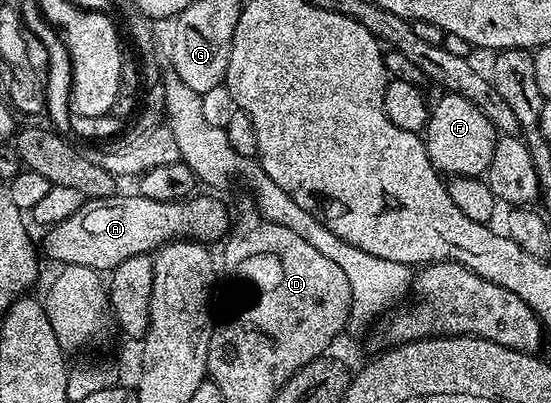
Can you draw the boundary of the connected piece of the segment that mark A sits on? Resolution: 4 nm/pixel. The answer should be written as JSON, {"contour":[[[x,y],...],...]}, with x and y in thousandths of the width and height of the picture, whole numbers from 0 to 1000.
{"contour":[[[212,481],[201,496],[154,511],[82,573],[87,578],[80,586],[80,615],[76,605],[78,633],[103,645],[109,660],[163,660],[163,670],[196,680],[229,650],[229,640],[267,635],[314,598],[336,591],[361,600],[397,598],[417,566],[414,526],[403,499],[363,484],[350,484],[339,496],[287,501],[252,481]]]}

